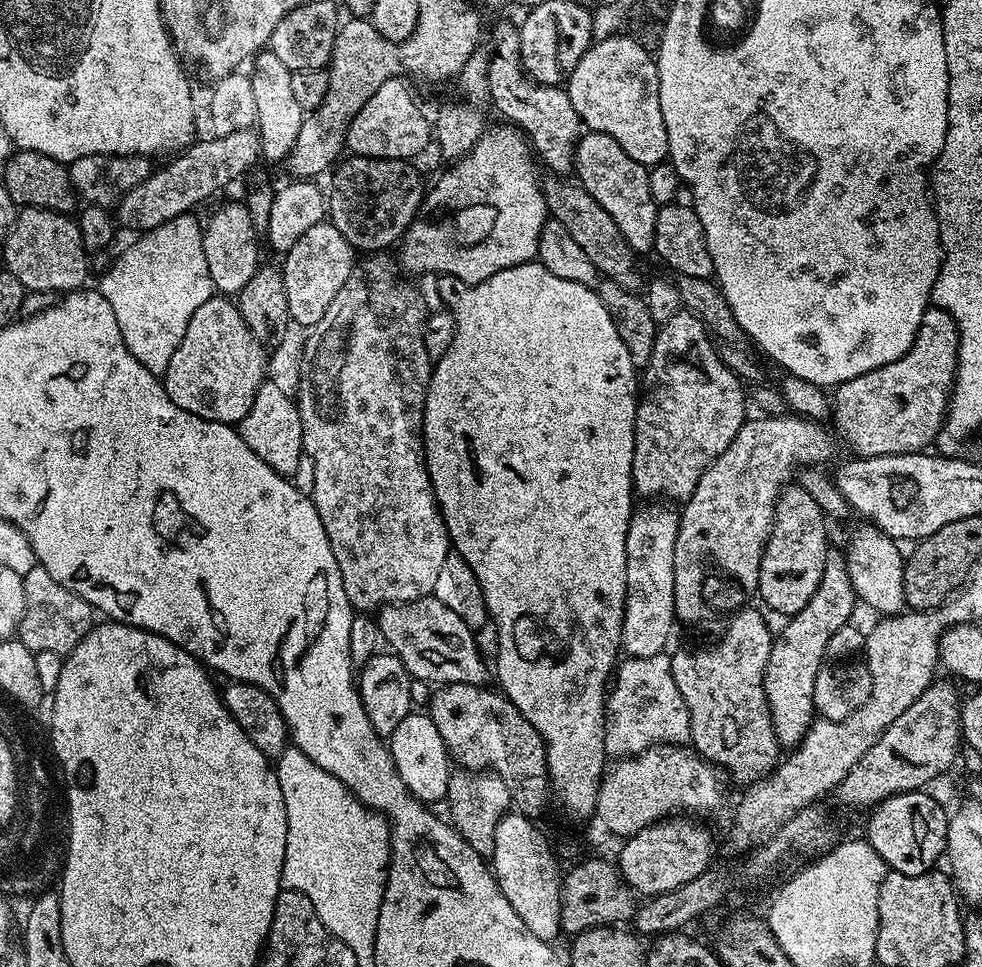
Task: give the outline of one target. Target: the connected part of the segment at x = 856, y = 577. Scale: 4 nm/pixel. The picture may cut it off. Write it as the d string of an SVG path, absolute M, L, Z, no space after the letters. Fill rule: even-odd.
M864 522L861 528L852 532L848 540L847 572L854 586L857 599L878 612L880 616L896 616L905 611L904 562L905 553L900 553L901 545L887 536L881 528Z

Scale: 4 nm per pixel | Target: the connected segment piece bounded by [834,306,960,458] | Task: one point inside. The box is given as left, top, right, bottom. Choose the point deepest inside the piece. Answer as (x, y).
(898, 408)

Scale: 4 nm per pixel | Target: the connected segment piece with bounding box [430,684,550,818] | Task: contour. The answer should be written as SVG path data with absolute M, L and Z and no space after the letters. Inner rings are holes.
M446 684L435 689L432 696L430 715L442 742L448 747L448 755L457 765L473 770L487 770L498 774L512 795L512 802L517 812L523 812L529 818L539 817L539 812L550 804L550 785L548 783L548 759L544 749L544 740L530 726L530 722L509 702L507 696L491 687L478 684Z

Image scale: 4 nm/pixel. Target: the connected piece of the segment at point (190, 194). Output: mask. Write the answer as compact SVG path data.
M255 128L207 139L197 139L189 144L165 168L160 168L157 172L155 169L141 184L134 186L134 190L127 192L120 203L115 205L115 219L123 227L125 224L128 228L137 228L137 233L140 234L173 223L177 218L191 213L195 204L210 199L219 188L238 179L255 160L261 159L260 134Z

